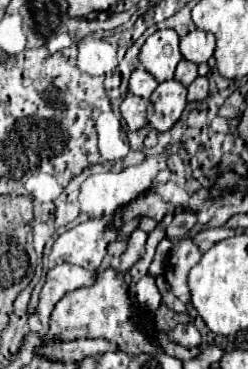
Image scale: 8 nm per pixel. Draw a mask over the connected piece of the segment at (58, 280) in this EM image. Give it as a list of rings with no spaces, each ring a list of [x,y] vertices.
[[[69,264],[67,266],[55,266],[47,272],[47,280],[45,280],[45,286],[41,290],[41,300],[37,306],[37,314],[43,322],[41,336],[45,336],[45,332],[49,328],[49,316],[51,316],[51,310],[55,308],[55,304],[67,292],[89,286],[91,282],[93,282],[93,272],[89,272],[81,266],[69,266]]]

